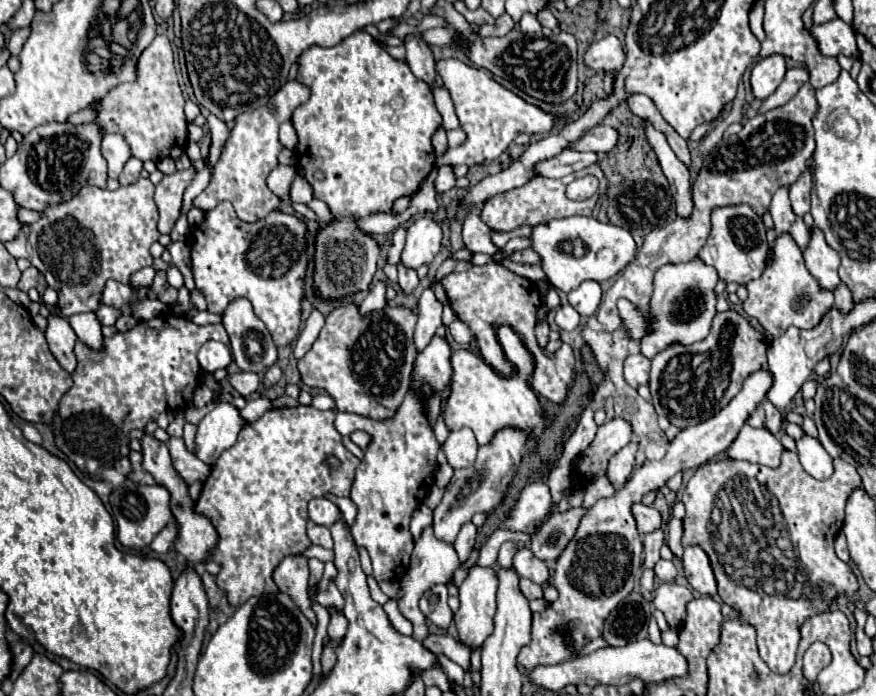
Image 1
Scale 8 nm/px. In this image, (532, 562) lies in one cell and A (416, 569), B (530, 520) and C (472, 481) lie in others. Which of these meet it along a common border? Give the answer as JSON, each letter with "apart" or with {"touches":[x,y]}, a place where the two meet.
{"A":"apart","B":"apart","C":"apart"}

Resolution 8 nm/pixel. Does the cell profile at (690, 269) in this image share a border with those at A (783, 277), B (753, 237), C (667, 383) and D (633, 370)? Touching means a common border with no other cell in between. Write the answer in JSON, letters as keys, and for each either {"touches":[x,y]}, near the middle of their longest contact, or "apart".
{"A":"apart","B":{"touches":[709,266]},"C":{"touches":[684,343]},"D":{"touches":[645,356]}}

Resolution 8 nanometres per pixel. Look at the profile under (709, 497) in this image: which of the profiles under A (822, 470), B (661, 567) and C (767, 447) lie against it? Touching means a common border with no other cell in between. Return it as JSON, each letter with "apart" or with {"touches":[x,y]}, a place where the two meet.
{"A":{"touches":[812,475]},"B":"apart","C":{"touches":[756,463]}}

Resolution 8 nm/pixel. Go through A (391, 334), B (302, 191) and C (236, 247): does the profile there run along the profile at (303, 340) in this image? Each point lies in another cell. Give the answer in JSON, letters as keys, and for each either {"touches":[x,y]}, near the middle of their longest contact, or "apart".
{"A":{"touches":[314,341]},"B":"apart","C":{"touches":[296,338]}}

